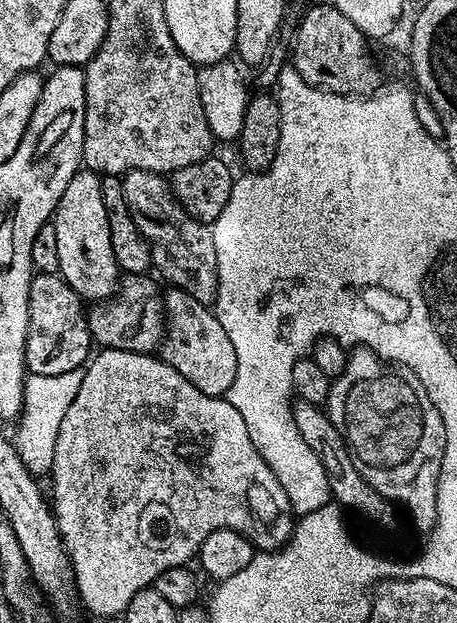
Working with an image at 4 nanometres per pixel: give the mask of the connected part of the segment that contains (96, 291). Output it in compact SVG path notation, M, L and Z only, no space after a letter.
M79 170L68 182L56 206L52 223L56 230L56 247L60 253L58 272L76 290L83 301L105 302L118 291L120 269L112 254L112 238L108 230L108 214L104 210L102 176Z

